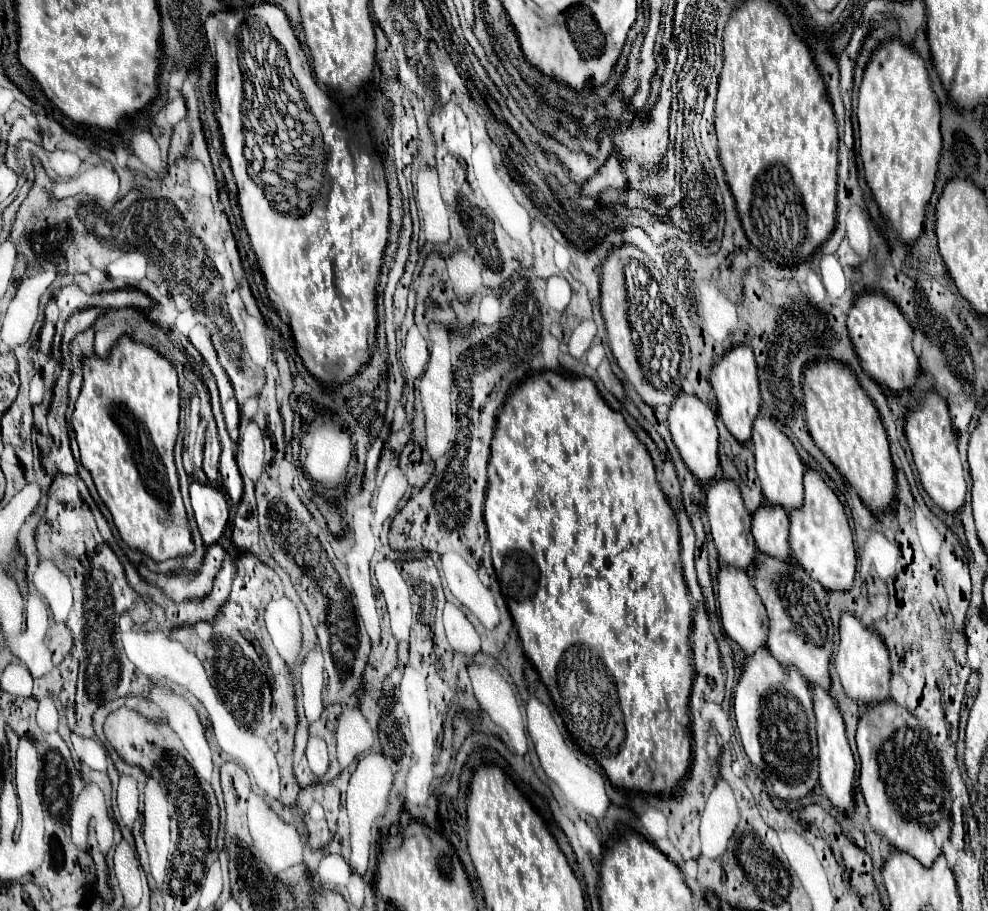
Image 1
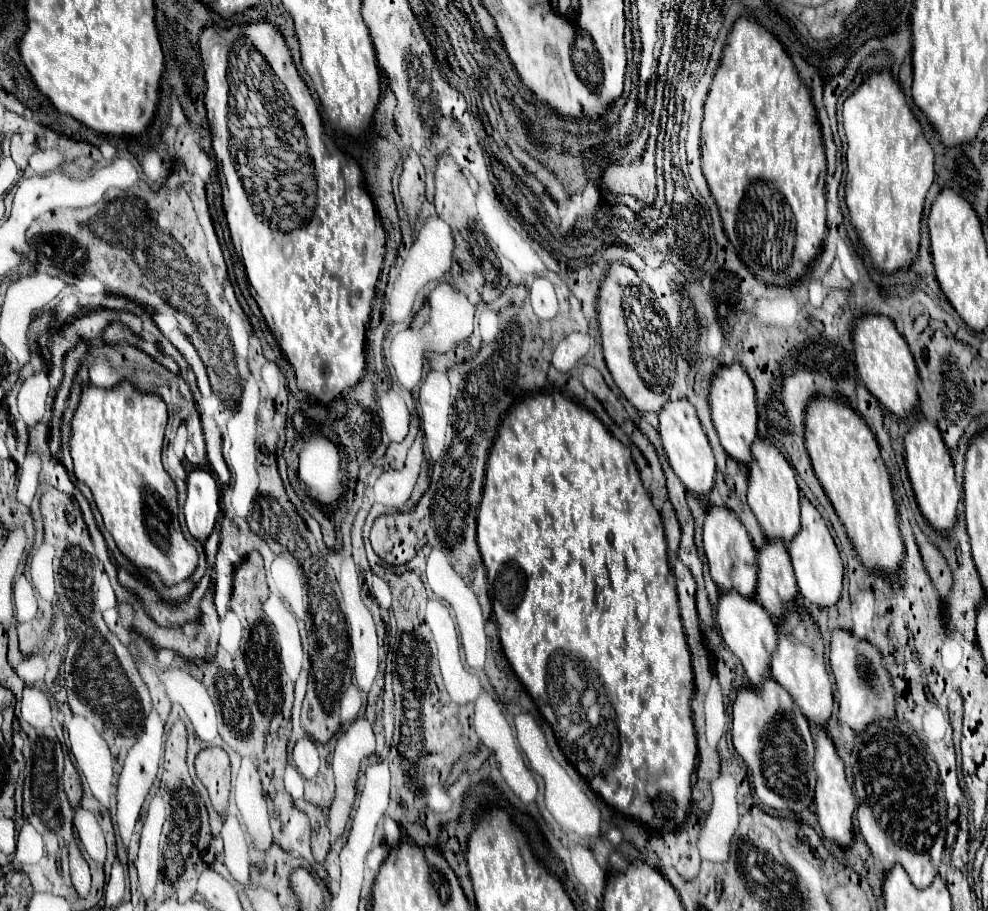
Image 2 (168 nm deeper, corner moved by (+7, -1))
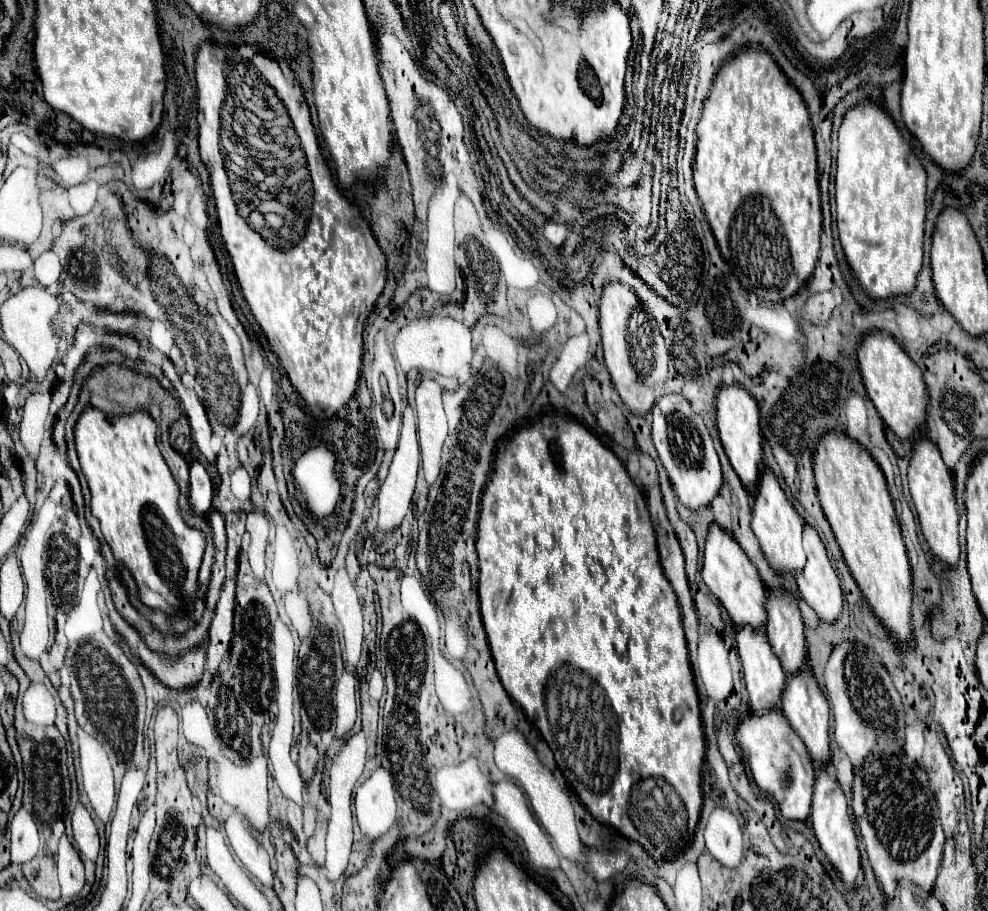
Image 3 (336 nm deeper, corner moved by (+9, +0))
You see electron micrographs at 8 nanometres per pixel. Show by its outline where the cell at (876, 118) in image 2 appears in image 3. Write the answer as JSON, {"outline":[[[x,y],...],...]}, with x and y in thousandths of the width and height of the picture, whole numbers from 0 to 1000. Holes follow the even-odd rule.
{"outline":[[[874,110],[858,119],[848,145],[848,180],[846,180],[846,244],[850,266],[860,294],[883,327],[899,327],[901,323],[921,323],[927,314],[927,301],[933,294],[933,261],[937,239],[937,187],[913,151],[911,141],[895,116]]]}

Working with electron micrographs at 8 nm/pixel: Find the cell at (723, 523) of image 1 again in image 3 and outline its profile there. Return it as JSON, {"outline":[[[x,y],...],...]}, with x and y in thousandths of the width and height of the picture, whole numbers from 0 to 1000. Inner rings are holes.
{"outline":[[[719,575],[717,591],[715,591],[715,604],[713,604],[713,621],[711,621],[711,634],[719,650],[731,661],[731,665],[737,670],[743,685],[759,685],[761,689],[771,689],[775,685],[775,645],[769,637],[767,626],[759,617],[759,613],[753,608],[747,593],[741,591],[739,584],[729,580],[727,575]]]}

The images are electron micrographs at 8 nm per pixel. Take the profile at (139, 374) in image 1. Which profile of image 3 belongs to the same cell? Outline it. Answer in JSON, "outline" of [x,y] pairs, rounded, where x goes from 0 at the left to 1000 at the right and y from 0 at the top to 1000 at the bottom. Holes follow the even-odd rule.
{"outline":[[[89,443],[77,463],[75,485],[83,518],[93,542],[93,564],[99,569],[103,586],[115,606],[115,613],[126,617],[134,628],[142,645],[142,656],[148,665],[164,670],[168,674],[184,676],[198,656],[200,626],[206,608],[206,586],[202,582],[190,580],[180,562],[182,538],[158,490],[158,470],[160,468],[156,459],[148,452],[107,459],[103,450]]]}

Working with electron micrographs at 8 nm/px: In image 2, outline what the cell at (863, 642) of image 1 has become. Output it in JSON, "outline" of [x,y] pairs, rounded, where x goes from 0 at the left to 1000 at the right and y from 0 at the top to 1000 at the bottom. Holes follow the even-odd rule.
{"outline":[[[844,693],[840,704],[840,732],[844,737],[846,754],[848,754],[848,789],[850,796],[860,798],[866,807],[874,802],[881,794],[903,789],[907,785],[907,763],[897,734],[893,734],[893,721],[887,710],[874,710],[874,704],[866,701],[858,693]]]}

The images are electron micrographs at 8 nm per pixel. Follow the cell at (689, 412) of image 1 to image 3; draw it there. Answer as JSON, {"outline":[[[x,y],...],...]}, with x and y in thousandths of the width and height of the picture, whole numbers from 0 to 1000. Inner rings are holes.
{"outline":[[[690,435],[668,437],[660,448],[660,481],[686,549],[702,560],[717,555],[731,533],[731,516],[711,457],[702,454]]]}

